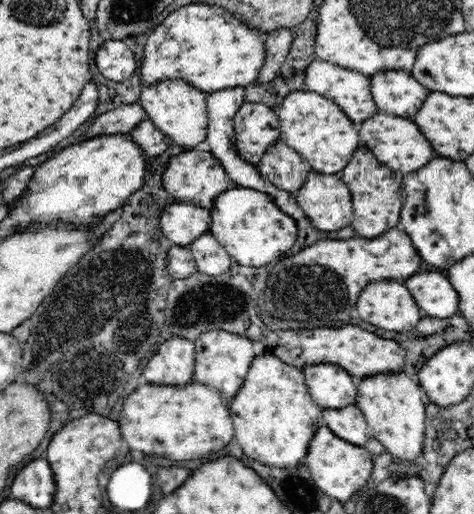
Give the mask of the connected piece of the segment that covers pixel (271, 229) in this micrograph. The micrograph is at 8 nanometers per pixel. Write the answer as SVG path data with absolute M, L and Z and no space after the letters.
M231 188L215 196L210 206L211 219L208 232L213 234L228 250L228 254L242 266L266 266L276 260L282 252L290 250L296 242L301 225L294 217L286 214L269 194L253 188Z

